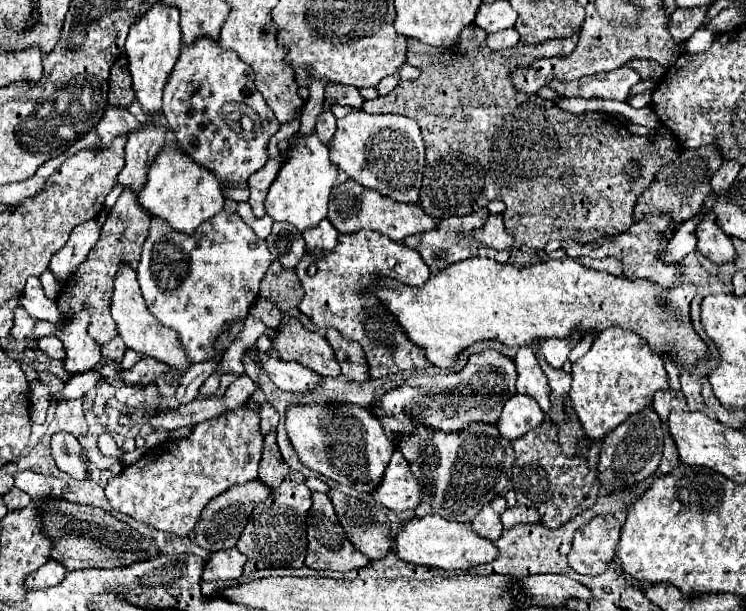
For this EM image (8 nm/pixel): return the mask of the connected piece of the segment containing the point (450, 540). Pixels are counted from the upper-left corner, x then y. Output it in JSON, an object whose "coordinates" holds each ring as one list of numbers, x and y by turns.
{"coordinates":[[424,516,420,520,414,518,402,526,396,538,396,556,400,556,400,560,422,566,434,566,444,570,468,570,492,562,498,556,498,548,490,540,478,536,470,528,470,524,444,520,442,516]]}

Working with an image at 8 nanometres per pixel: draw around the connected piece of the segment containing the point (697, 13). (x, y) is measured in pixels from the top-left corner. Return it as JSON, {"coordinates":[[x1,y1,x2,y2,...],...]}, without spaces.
{"coordinates":[[678,8,666,22,672,40,678,44,688,40,702,26,704,14,706,8]]}

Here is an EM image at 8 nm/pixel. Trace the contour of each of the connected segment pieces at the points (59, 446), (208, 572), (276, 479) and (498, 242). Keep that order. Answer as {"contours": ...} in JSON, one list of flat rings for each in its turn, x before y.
{"contours":[[[58,432,52,436,52,456,58,468,70,474,74,480,82,480,88,472,88,456,82,452,80,442,66,432]],[[228,548,220,552,212,552,202,578,210,580,236,580,242,576,242,566,246,564,246,556,238,548]],[[270,432,264,438,264,450,262,450,262,460,260,460,260,472,258,478,260,482,274,490,276,486,280,486,280,482,284,480,284,476,290,472,288,464,282,460,282,454,278,450,276,444,276,432]],[[488,216,484,228,474,230,470,236,494,250,510,250,512,242,514,242,512,236,504,230,502,216]]]}

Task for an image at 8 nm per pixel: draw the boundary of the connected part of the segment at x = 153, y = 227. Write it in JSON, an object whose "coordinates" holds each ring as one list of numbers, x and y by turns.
{"coordinates":[[218,212,194,236,184,236,152,218,138,264,138,282,148,310,178,332,192,362,222,360,214,342,236,320,248,316,272,260,266,240,260,240,236,212]]}

